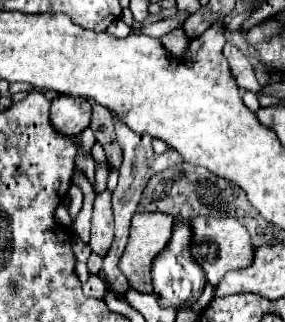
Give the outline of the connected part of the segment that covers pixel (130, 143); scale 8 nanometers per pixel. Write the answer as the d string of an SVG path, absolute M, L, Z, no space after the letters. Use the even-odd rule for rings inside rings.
M114 118L114 122L116 122L116 136L118 136L118 142L120 142L120 146L122 146L122 150L124 150L124 162L122 162L122 166L120 166L118 186L116 186L116 190L112 192L112 212L114 212L114 222L116 222L116 236L114 236L114 242L112 242L110 250L108 250L108 256L106 256L104 262L102 262L102 272L104 272L104 282L106 282L108 290L116 292L116 294L120 296L120 300L124 300L124 292L126 292L130 286L128 286L128 280L124 278L124 274L122 274L120 268L118 268L118 260L120 260L120 254L122 254L122 250L124 250L124 246L126 246L130 220L132 220L132 216L134 216L134 212L136 212L136 206L138 206L138 202L140 202L140 194L142 194L142 190L144 190L144 186L146 186L146 182L148 182L148 178L150 178L152 174L162 172L164 168L168 168L168 166L172 166L172 164L180 164L182 158L180 158L180 154L178 154L176 150L172 150L172 148L168 148L168 150L166 150L164 154L160 154L160 156L154 154L154 150L152 150L152 138L150 138L148 134L136 134L136 132L132 132L126 124L118 122L116 118Z

